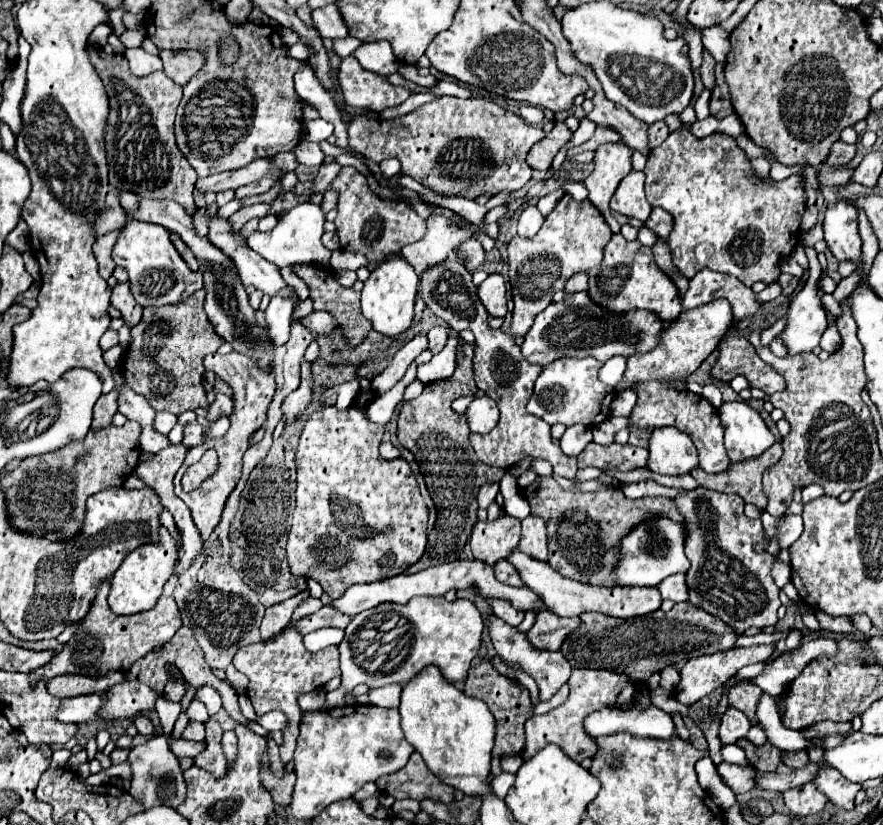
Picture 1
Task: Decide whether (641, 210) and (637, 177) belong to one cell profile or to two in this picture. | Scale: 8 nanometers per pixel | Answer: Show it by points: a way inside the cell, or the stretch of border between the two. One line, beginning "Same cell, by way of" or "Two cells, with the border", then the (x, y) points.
Same cell, by way of (638, 212)

